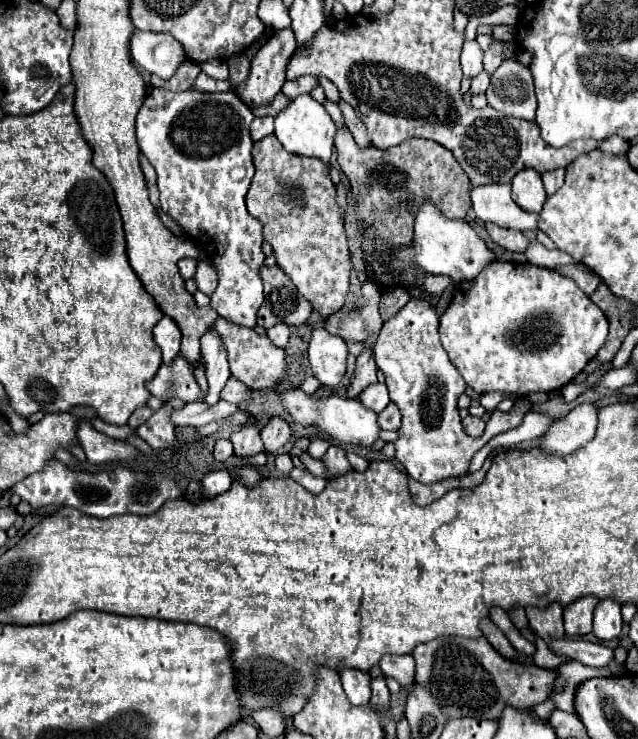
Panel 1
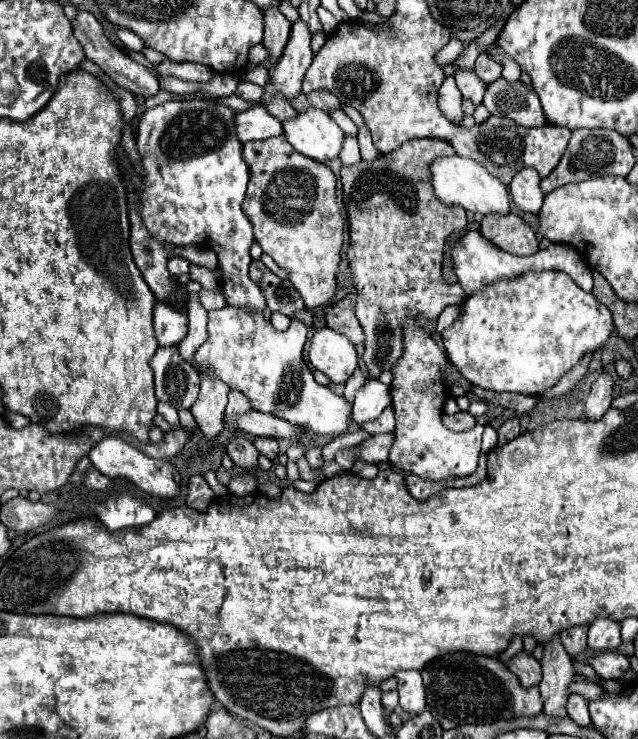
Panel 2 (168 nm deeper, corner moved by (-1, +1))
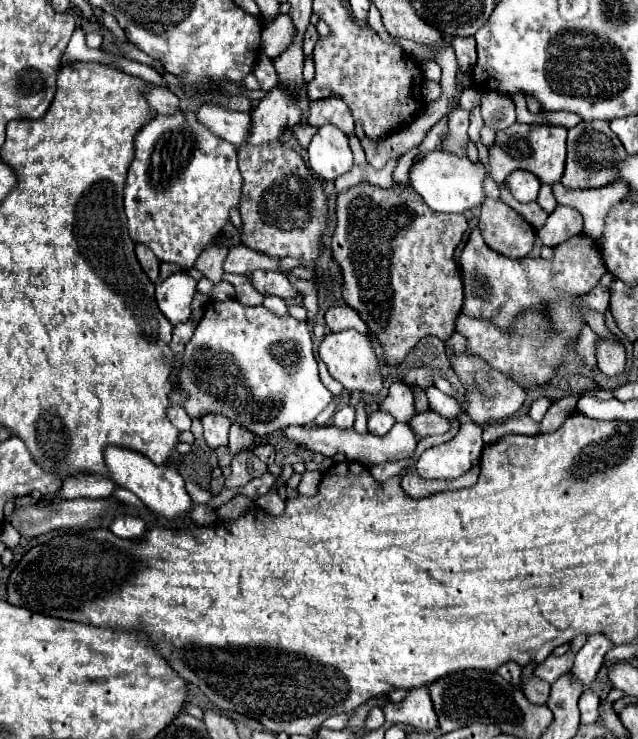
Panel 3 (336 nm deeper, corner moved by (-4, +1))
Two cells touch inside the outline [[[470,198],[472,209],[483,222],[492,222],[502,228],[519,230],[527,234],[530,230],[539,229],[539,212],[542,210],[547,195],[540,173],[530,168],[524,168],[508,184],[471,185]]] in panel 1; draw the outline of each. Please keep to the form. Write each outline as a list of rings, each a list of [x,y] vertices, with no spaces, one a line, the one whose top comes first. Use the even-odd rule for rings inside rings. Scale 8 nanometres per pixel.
[[[524,168],[511,182],[511,197],[520,208],[539,213],[547,198],[541,175],[536,170]]]
[[[511,183],[470,186],[472,209],[483,222],[492,222],[502,228],[528,231],[538,230],[539,213],[520,208],[511,197]]]

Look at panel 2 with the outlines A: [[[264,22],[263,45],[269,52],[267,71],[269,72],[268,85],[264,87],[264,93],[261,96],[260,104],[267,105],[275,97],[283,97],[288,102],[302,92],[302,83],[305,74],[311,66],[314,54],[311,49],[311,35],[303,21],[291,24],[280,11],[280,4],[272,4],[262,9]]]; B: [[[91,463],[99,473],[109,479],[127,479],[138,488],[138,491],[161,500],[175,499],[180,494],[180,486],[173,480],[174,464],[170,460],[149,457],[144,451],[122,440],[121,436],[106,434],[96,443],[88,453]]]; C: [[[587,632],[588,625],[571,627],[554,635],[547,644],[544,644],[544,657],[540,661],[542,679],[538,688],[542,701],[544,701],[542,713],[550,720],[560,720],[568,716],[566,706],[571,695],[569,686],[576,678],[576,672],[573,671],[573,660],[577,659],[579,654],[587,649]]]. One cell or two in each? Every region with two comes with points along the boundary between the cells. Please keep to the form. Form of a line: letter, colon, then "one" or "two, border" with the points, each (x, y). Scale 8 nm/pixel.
A: two, border (292, 24), (280, 56), (275, 61), (268, 63)
B: one
C: two, border (558, 634), (562, 646), (572, 660)

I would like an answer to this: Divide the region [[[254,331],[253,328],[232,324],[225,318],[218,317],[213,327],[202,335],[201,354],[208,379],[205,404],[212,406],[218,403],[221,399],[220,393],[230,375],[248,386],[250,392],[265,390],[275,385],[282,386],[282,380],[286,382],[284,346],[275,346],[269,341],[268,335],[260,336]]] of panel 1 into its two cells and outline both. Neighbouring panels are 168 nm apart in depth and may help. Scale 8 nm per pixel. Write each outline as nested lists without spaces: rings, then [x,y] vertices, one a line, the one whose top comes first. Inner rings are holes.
[[[222,317],[217,318],[213,327],[221,334],[226,346],[231,376],[248,386],[250,392],[265,390],[275,385],[282,386],[282,380],[286,382],[284,346],[275,346],[269,341],[268,335],[260,336],[253,328],[232,324]]]
[[[210,327],[202,335],[201,354],[208,379],[208,394],[204,402],[212,406],[221,399],[220,393],[231,375],[226,346],[214,327]]]

